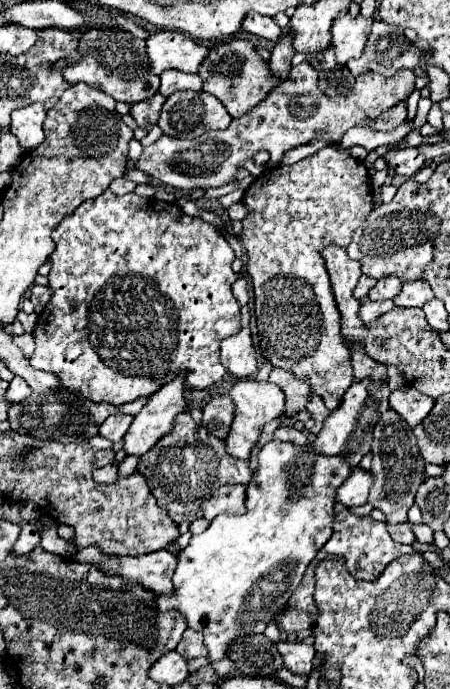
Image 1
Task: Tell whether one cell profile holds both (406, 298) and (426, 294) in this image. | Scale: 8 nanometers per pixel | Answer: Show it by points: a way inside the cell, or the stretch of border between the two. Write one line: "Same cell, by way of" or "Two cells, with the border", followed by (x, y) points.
Same cell, by way of (414, 302)

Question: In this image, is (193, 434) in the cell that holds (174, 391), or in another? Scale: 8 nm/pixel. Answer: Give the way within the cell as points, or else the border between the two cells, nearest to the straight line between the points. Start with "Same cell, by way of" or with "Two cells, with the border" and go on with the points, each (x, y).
Two cells, with the border (140, 458), (144, 453), (152, 449), (160, 437), (172, 432), (175, 418), (181, 412), (188, 411)

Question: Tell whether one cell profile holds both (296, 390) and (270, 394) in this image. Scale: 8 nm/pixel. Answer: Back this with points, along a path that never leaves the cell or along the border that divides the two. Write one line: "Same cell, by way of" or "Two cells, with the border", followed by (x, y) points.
Two cells, with the border (268, 380), (270, 383), (276, 384), (284, 392), (285, 416)

